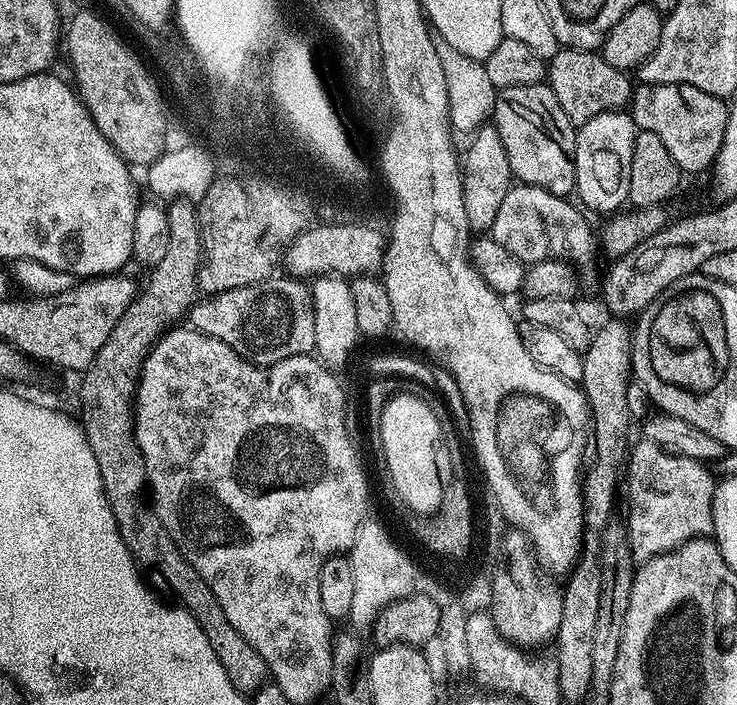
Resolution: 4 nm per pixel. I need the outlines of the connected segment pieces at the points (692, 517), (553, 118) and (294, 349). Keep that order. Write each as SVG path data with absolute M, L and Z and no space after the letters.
M641 439L640 444L633 443L630 448L630 455L626 465L626 492L628 488L628 528L626 527L626 539L628 546L632 551L633 561L647 562L660 556L663 552L673 552L676 548L680 548L687 543L688 540L698 540L708 538L713 535L712 530L712 496L716 493L717 481L712 480L712 476L708 473L709 465L703 460L695 460L694 458L686 458L685 456L672 456L669 452L663 452L658 446L654 446L654 442Z
M547 83L534 86L510 86L499 89L496 103L492 108L491 123L496 125L506 154L510 158L510 170L521 184L538 186L555 196L571 197L576 190L576 129L577 125L566 118L566 110L558 106L554 90Z
M273 278L197 299L186 320L196 331L226 342L234 354L257 368L268 368L286 358L307 356L315 349L314 306L307 283Z

